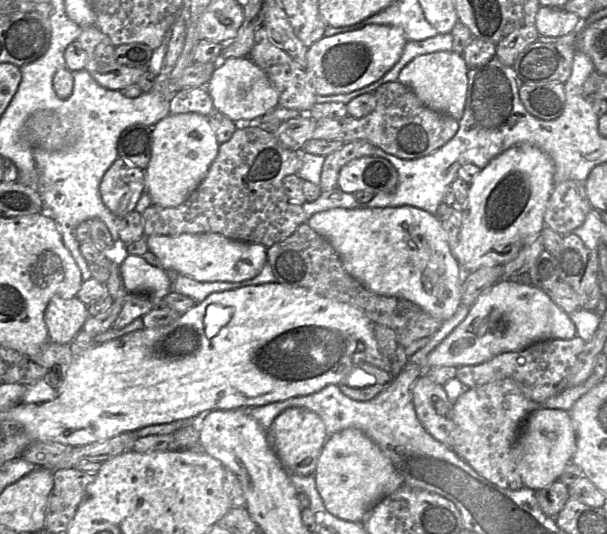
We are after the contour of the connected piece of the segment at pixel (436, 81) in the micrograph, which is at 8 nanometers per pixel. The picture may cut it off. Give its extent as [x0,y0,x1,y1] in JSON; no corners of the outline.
[397,51,468,121]

